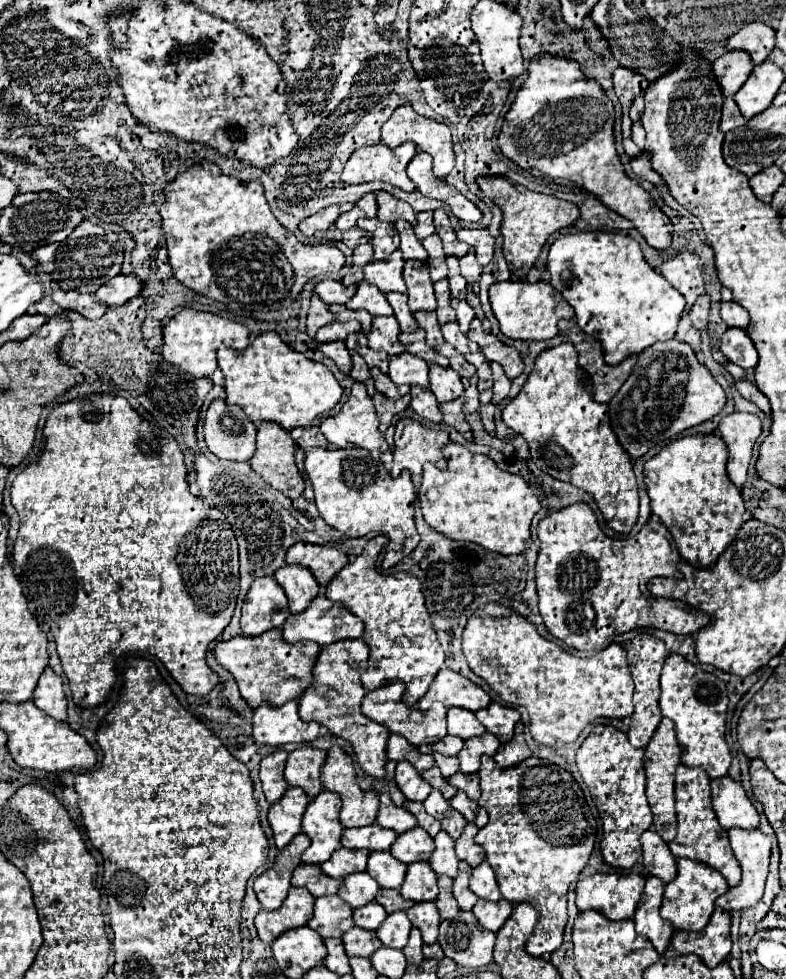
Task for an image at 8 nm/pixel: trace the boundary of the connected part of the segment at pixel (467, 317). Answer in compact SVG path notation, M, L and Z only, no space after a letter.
M457 300L457 302L453 304L453 308L455 308L455 312L457 312L457 322L459 322L459 326L461 326L461 332L467 334L469 324L471 324L471 320L475 318L475 310L473 310L465 300Z

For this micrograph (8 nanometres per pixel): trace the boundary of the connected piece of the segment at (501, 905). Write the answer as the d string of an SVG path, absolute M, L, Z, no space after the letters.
M479 900L473 906L473 914L479 920L479 924L491 932L497 932L505 920L511 916L513 904L509 900L499 900L499 902L489 902L489 900Z

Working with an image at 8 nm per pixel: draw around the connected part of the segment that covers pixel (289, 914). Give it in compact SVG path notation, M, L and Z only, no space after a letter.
M291 888L289 896L277 910L261 910L255 916L255 928L263 942L271 944L283 932L305 926L313 916L315 898L305 888Z

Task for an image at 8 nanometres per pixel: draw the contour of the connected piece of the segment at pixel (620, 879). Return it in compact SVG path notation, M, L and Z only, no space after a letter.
M593 874L577 882L577 908L579 910L597 910L611 920L633 918L635 908L641 900L645 878L639 874Z

